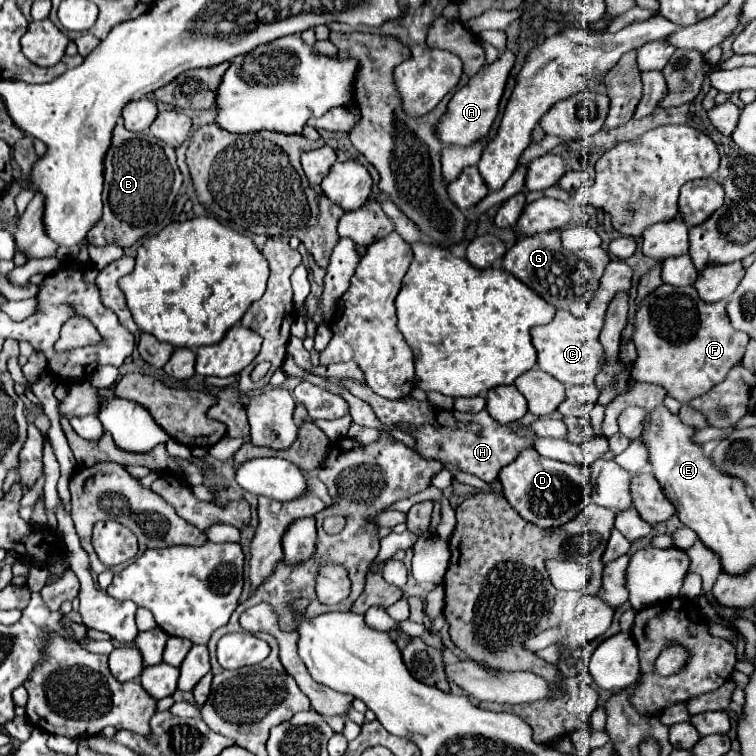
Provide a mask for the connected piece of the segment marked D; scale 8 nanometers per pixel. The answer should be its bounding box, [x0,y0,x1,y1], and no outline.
[498,448,590,528]

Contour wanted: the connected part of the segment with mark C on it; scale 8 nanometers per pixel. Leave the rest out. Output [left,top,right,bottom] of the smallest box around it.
[532,260,632,400]

